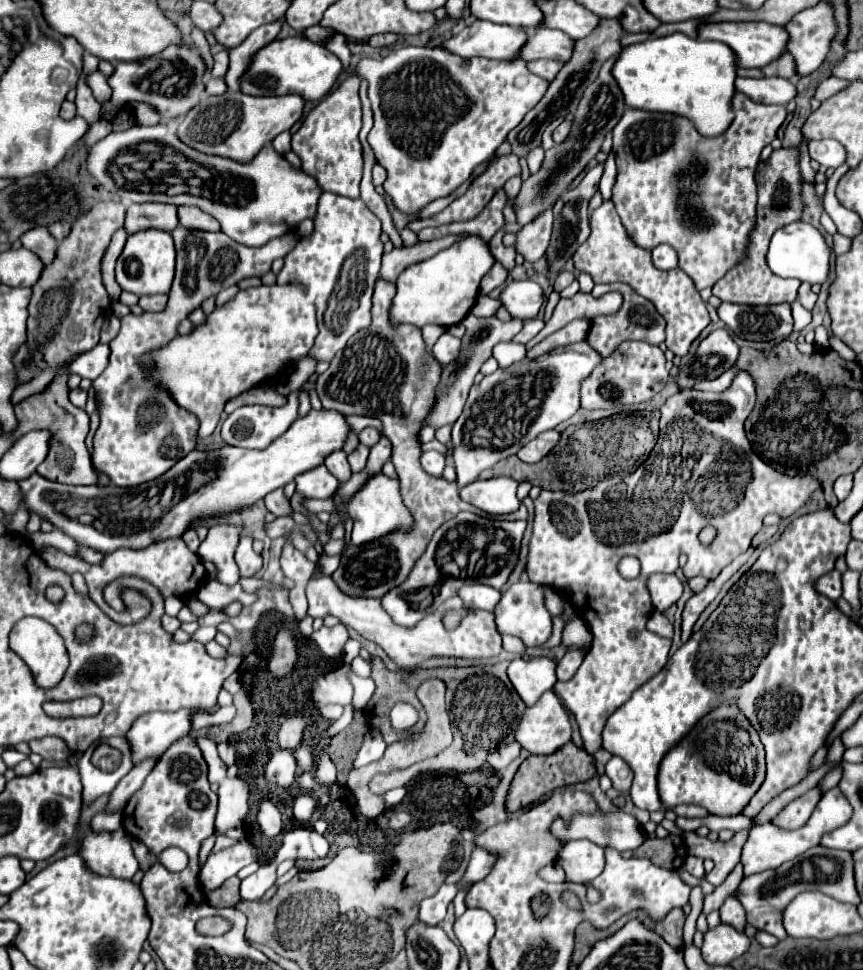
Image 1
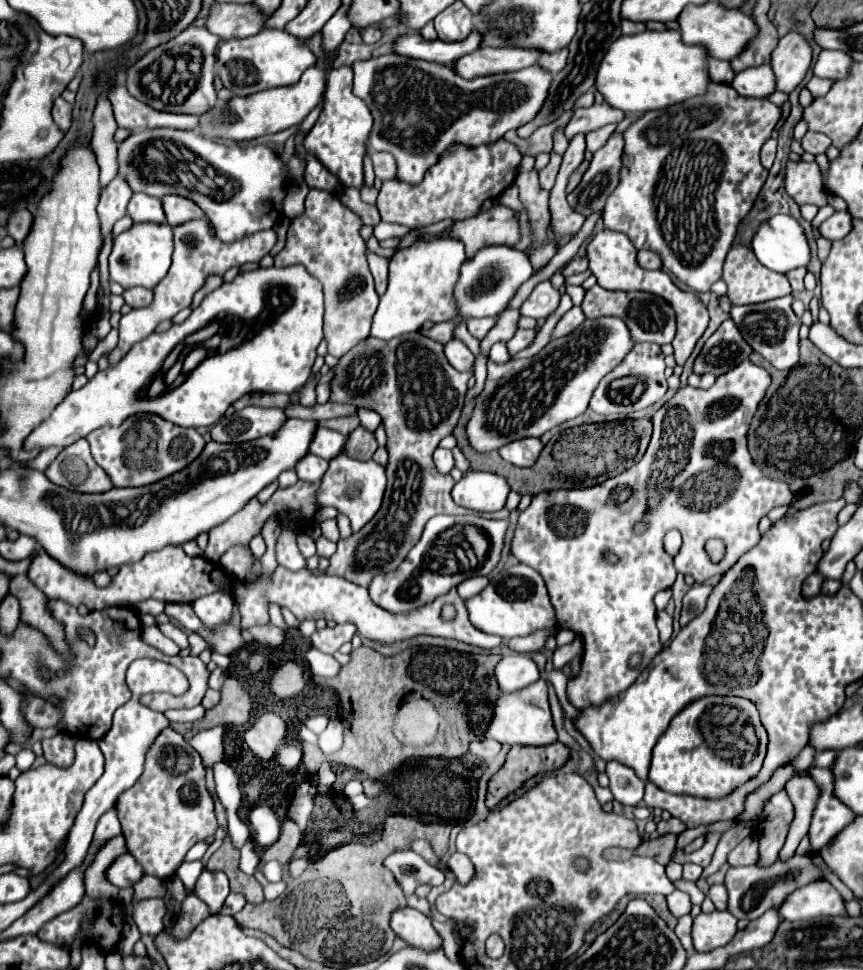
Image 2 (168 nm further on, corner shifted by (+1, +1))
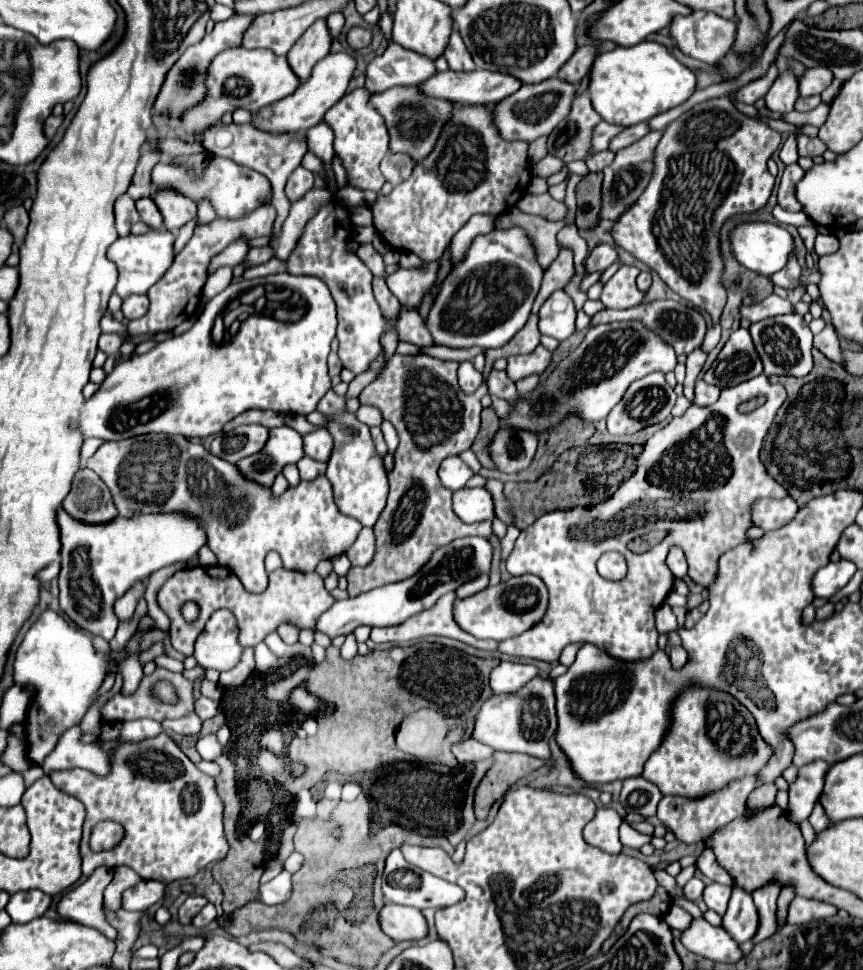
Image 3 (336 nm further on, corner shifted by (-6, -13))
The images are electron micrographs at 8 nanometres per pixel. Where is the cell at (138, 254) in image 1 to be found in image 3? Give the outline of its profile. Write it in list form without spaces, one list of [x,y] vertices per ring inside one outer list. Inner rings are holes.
[[[149,230],[147,234],[141,236],[129,234],[125,238],[117,238],[107,250],[107,258],[115,262],[119,270],[115,292],[121,298],[129,294],[147,294],[147,290],[155,282],[159,282],[161,276],[167,272],[167,268],[173,264],[173,240],[175,236],[171,232],[161,232],[161,230]]]

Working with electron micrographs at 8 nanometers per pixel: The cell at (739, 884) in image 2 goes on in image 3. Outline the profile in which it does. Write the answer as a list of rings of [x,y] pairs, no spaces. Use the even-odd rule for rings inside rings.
[[[735,888],[727,906],[727,912],[723,914],[723,928],[731,934],[731,938],[741,944],[755,936],[759,916],[755,914],[755,904],[751,896],[747,896],[743,890]]]

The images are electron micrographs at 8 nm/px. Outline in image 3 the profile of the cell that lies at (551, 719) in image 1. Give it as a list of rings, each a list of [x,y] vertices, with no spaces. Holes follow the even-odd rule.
[[[535,676],[513,694],[493,694],[475,716],[473,738],[501,752],[523,752],[541,760],[551,756],[549,740],[557,728],[553,680]]]

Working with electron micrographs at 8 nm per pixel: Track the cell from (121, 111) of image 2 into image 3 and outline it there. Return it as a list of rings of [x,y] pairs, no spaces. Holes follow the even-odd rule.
[[[235,122],[229,124],[229,126],[227,124],[215,124],[215,128],[209,128],[207,134],[203,134],[203,148],[207,152],[211,152],[213,156],[231,158],[233,162],[237,162],[241,166],[247,166],[251,170],[257,170],[257,172],[261,172],[261,174],[265,174],[269,178],[269,182],[273,186],[271,204],[277,210],[277,218],[275,218],[275,224],[273,224],[269,246],[275,246],[275,240],[279,238],[281,226],[283,226],[285,218],[289,216],[289,208],[291,208],[291,202],[285,196],[283,188],[285,188],[285,182],[287,182],[289,174],[301,164],[301,160],[303,160],[303,156],[307,152],[307,136],[305,136],[305,132],[277,134],[277,132],[259,130],[253,124],[235,124]]]

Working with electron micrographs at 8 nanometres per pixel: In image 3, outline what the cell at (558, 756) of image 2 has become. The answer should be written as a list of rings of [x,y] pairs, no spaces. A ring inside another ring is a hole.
[[[495,752],[493,766],[487,770],[483,780],[475,790],[475,818],[485,820],[491,804],[507,790],[507,786],[515,784],[519,778],[535,772],[543,766],[543,760],[527,756],[527,754],[509,754],[509,752]]]

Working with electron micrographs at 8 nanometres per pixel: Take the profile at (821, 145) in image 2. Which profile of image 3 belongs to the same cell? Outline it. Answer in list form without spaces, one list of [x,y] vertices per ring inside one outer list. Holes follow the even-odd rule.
[[[799,134],[797,136],[797,144],[799,144],[799,156],[811,156],[811,158],[815,158],[815,156],[821,156],[827,150],[827,146],[817,136],[811,138],[811,136]]]

